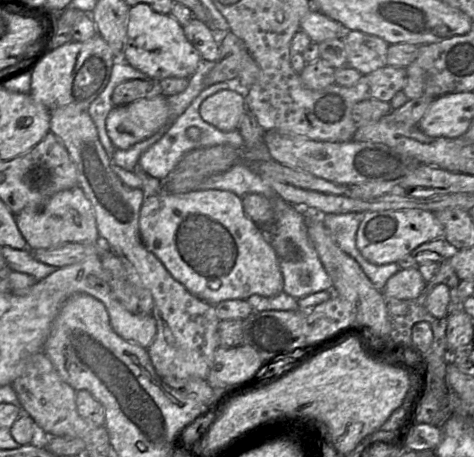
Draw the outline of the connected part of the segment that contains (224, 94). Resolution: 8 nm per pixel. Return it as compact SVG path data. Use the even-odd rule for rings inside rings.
M223 89L207 97L199 107L201 118L222 132L237 130L244 108L241 89Z

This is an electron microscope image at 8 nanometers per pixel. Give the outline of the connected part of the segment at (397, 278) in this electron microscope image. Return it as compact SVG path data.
M418 268L400 269L391 276L382 294L385 299L409 300L418 298L426 287Z

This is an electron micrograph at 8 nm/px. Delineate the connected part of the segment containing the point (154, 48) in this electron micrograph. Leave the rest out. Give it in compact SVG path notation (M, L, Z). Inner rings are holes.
M148 4L131 6L126 25L126 36L121 57L149 79L168 77L189 78L196 71L201 56L188 41L183 26L170 14L155 12Z

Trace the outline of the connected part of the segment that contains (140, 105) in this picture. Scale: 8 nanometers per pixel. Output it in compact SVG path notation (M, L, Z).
M158 95L114 106L105 120L106 132L114 148L128 149L165 129L171 122L166 97Z

